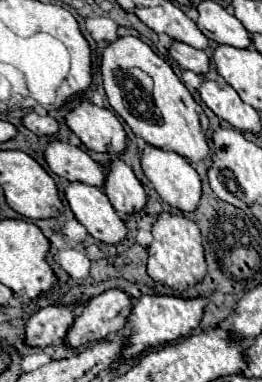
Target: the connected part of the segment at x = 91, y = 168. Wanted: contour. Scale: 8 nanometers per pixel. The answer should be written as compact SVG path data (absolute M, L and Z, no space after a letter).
M50 141L44 149L44 159L52 173L68 181L82 181L88 185L104 185L104 169L80 147L66 141Z

